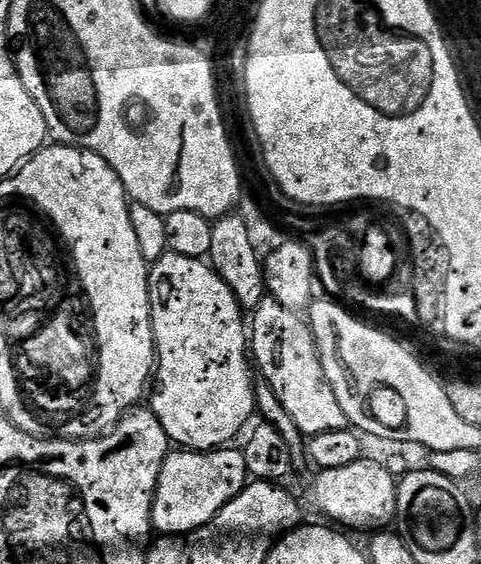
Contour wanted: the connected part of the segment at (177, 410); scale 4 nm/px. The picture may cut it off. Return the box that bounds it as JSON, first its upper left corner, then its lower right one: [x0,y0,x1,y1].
[150,252,256,450]

